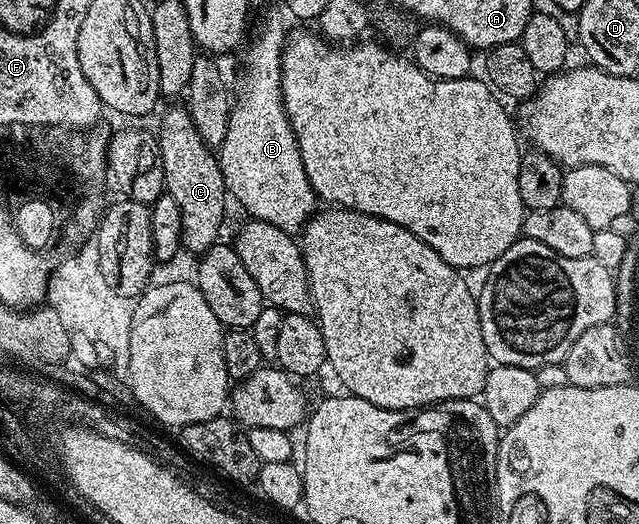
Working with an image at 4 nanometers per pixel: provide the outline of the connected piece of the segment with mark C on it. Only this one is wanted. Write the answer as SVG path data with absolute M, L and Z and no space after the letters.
M184 123L160 133L158 151L165 192L170 193L172 199L176 199L176 207L180 207L182 248L187 254L207 253L213 245L219 244L218 232L222 229L228 202L224 175L215 150L202 141L190 123Z

